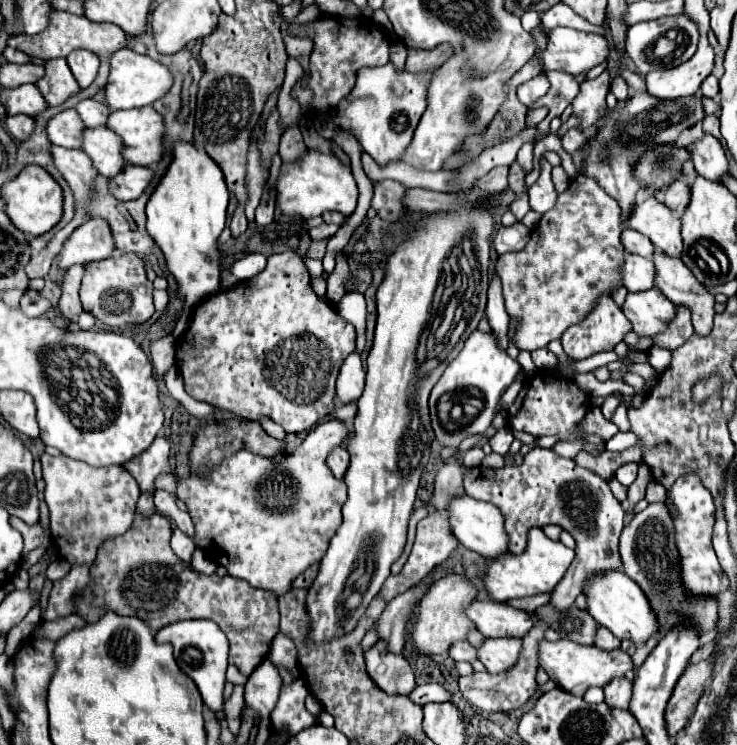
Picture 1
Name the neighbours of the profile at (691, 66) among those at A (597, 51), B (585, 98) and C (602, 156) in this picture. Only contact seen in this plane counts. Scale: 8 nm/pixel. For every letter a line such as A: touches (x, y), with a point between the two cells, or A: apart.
A: apart
B: apart
C: touches (669, 98)

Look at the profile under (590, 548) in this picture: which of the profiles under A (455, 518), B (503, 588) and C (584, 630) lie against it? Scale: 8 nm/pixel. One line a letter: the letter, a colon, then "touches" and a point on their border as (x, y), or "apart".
A: touches (499, 512)
B: touches (526, 542)
C: touches (559, 609)

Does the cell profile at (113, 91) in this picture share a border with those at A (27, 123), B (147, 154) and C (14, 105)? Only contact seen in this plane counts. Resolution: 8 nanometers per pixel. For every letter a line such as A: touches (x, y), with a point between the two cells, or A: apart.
A: apart
B: touches (132, 108)
C: apart

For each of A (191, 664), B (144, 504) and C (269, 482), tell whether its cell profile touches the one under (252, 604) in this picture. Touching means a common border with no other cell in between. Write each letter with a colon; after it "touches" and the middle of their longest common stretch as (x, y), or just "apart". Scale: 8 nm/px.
A: touches (206, 619)
B: touches (144, 516)
C: touches (253, 585)

